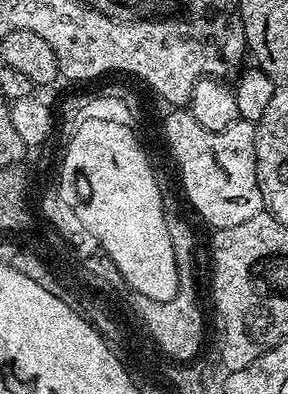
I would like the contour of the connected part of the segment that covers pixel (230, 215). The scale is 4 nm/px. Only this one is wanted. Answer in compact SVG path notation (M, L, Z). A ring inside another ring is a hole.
M176 108L164 122L164 138L180 169L180 182L188 202L212 225L213 231L241 224L265 209L256 175L257 123L239 120L222 131L208 131L194 116Z

